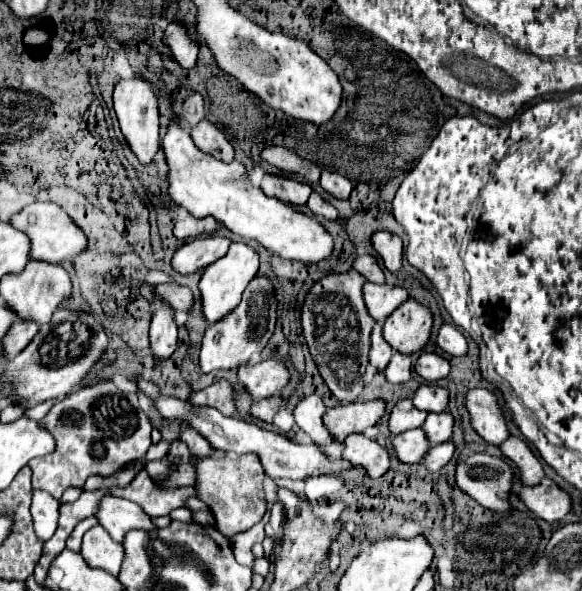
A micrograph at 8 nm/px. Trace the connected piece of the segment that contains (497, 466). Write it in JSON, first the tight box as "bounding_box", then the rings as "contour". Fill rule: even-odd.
{"bounding_box":[457,453,513,513],"contour":[[[475,453],[467,461],[457,463],[457,485],[483,507],[497,513],[511,513],[513,467],[503,457]]]}

